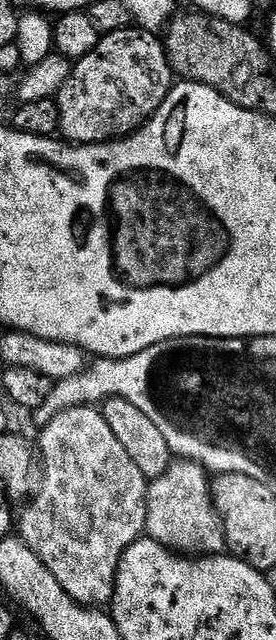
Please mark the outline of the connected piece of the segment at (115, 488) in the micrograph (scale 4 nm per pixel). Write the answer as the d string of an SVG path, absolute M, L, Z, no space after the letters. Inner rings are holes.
M80 405L65 409L55 415L40 433L39 488L28 502L30 505L19 513L19 536L31 551L35 551L35 555L39 555L39 559L43 559L51 575L59 579L59 585L73 601L86 607L108 606L113 600L119 563L127 547L142 540L145 533L149 481L143 471L135 467L131 455L127 455L111 427L107 427L107 419L103 419L100 408Z

